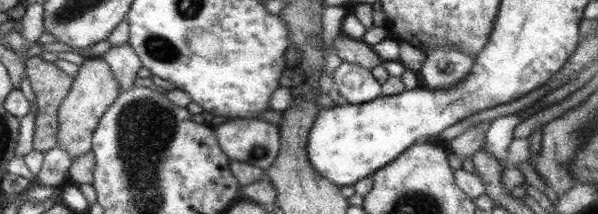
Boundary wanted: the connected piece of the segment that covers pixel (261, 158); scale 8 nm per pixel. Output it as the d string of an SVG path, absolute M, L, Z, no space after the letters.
M251 118L228 119L214 127L229 160L253 164L264 170L274 164L281 139L274 124Z

